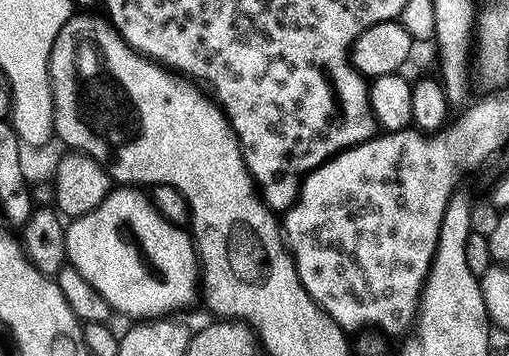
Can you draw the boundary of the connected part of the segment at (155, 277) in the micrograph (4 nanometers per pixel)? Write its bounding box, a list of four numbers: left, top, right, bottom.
[66,186,201,318]

